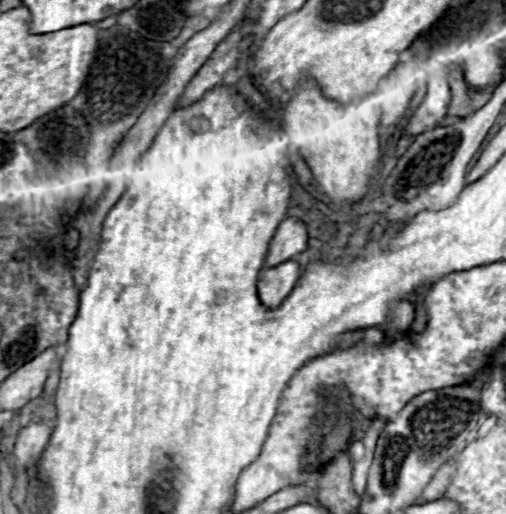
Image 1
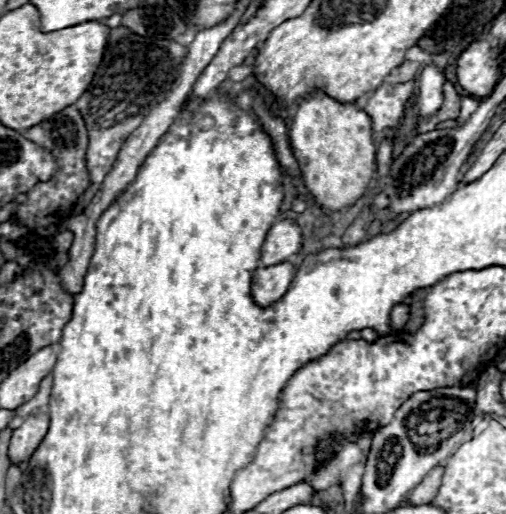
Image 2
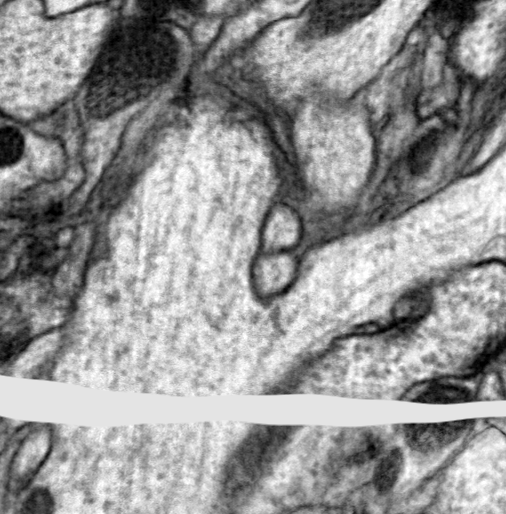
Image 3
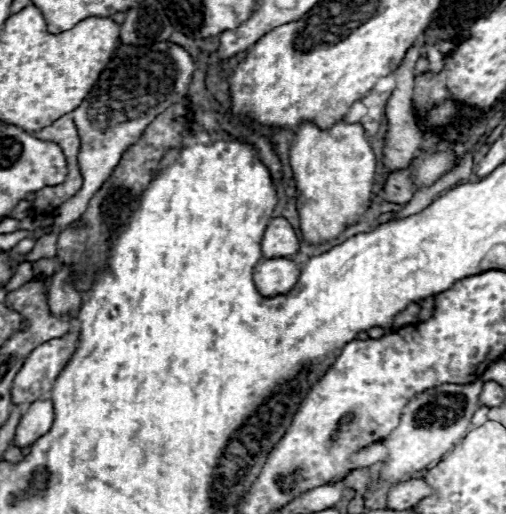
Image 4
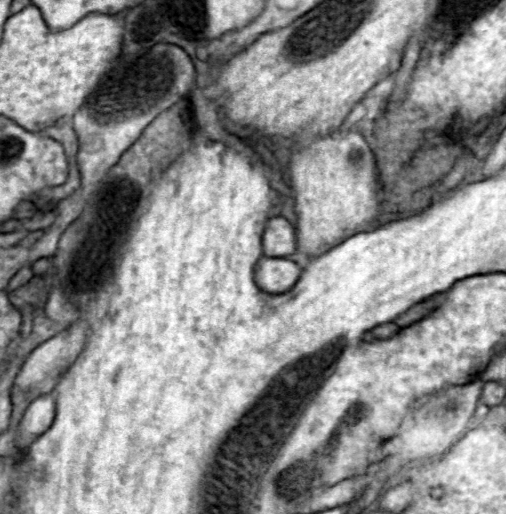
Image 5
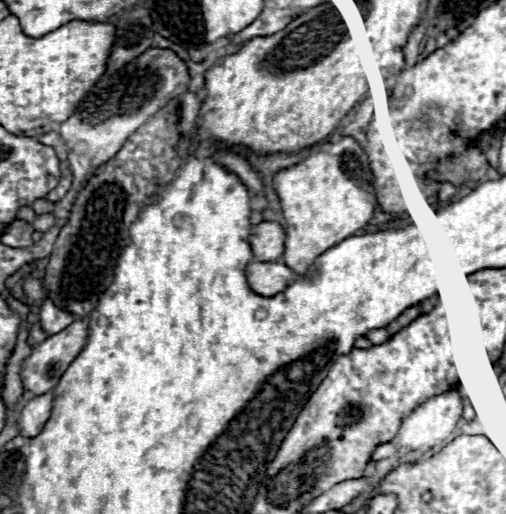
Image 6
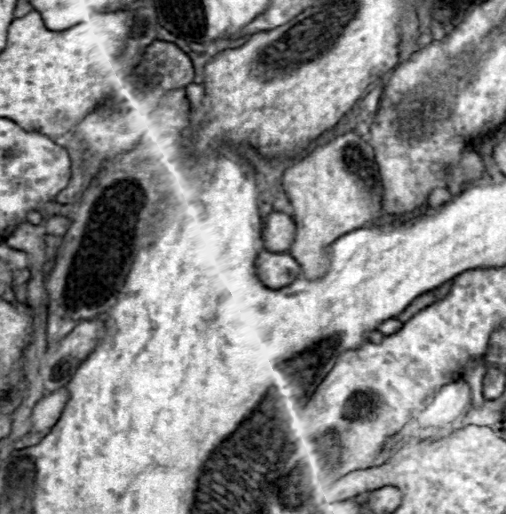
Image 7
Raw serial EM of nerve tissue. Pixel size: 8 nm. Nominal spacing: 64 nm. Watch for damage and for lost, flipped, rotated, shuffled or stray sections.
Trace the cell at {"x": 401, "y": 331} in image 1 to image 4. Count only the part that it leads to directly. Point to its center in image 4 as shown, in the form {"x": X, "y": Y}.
{"x": 406, "y": 318}

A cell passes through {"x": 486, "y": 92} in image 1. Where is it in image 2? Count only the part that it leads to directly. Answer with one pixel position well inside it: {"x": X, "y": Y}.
{"x": 469, "y": 105}

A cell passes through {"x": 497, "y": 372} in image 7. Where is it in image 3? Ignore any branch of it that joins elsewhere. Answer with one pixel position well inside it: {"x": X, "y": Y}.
{"x": 491, "y": 391}

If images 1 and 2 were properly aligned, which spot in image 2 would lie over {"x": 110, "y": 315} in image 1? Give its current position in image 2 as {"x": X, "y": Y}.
{"x": 104, "y": 317}

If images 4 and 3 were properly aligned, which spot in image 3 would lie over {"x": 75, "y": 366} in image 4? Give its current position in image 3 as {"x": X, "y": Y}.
{"x": 75, "y": 353}

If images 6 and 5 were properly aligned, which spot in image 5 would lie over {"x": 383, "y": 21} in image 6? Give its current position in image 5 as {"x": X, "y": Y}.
{"x": 378, "y": 23}

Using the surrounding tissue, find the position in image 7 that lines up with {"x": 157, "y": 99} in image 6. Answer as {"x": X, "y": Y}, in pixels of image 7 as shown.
{"x": 166, "y": 90}

